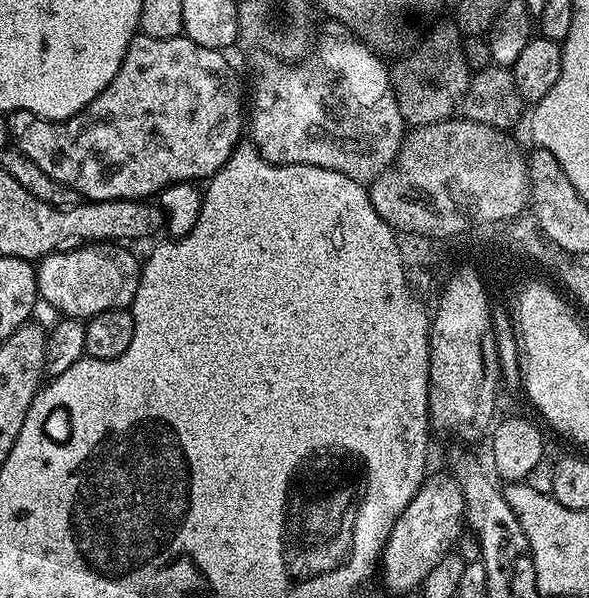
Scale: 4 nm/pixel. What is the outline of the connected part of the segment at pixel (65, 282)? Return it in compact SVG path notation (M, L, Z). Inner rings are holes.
M79 244L62 252L48 254L37 266L39 298L47 301L53 309L60 310L58 312L60 315L80 320L89 319L106 310L122 310L130 307L137 296L141 262L127 250L130 249L123 244Z

